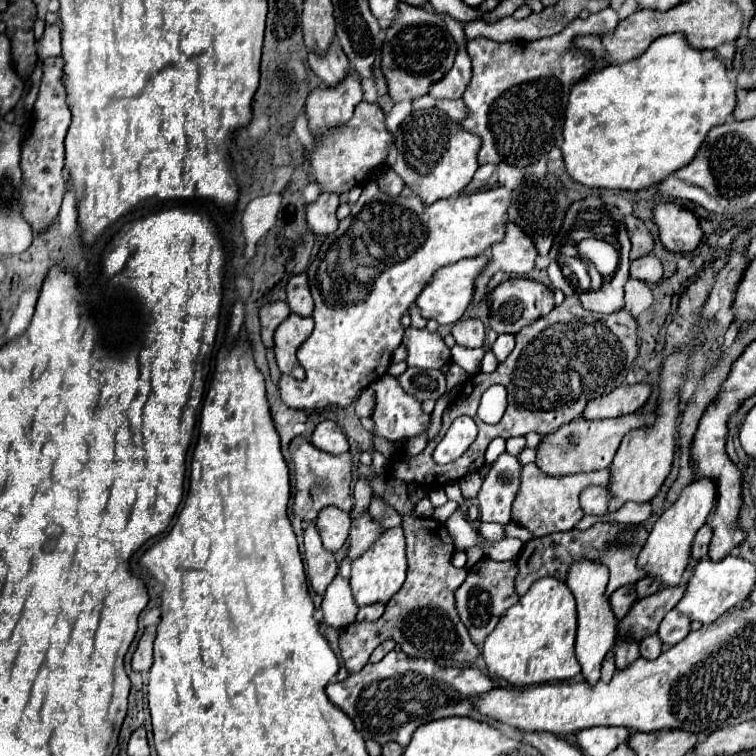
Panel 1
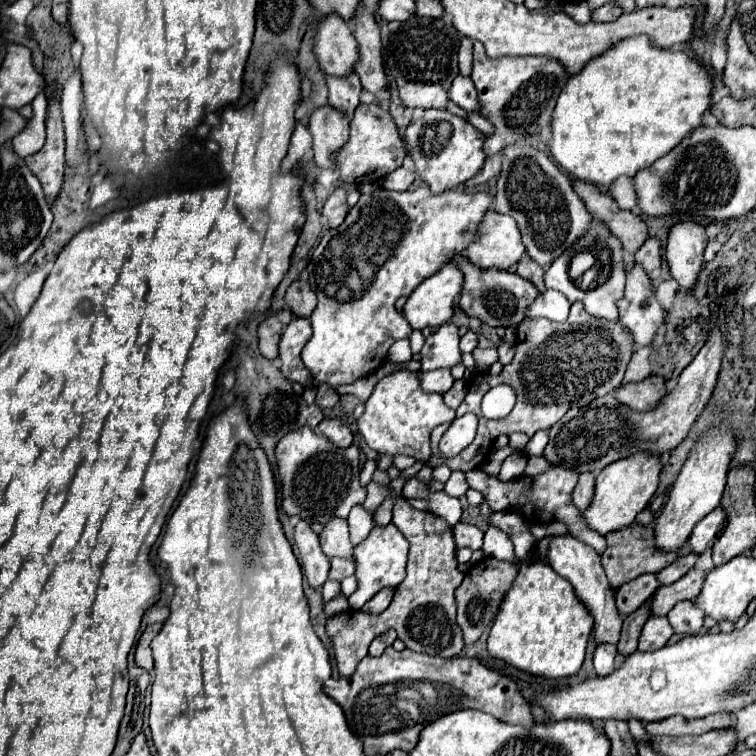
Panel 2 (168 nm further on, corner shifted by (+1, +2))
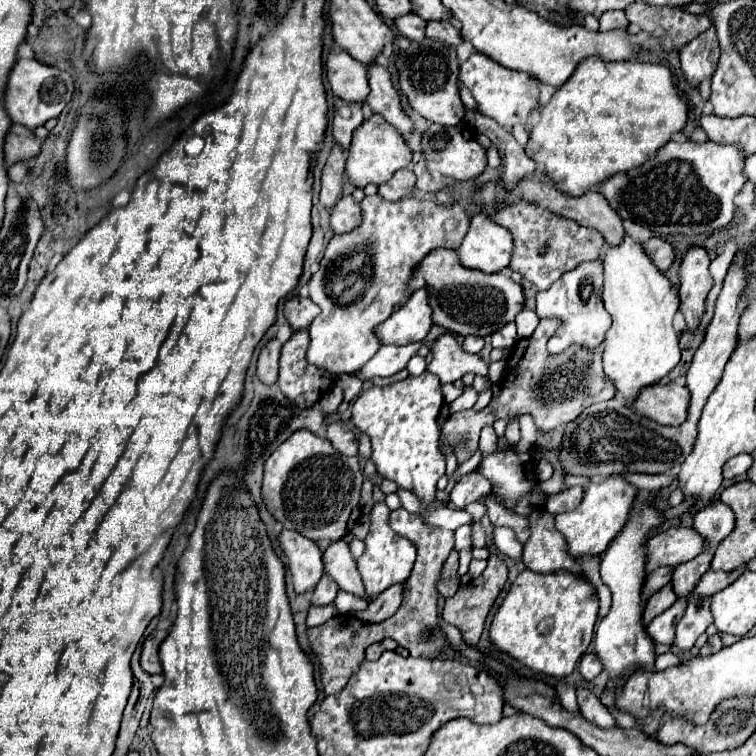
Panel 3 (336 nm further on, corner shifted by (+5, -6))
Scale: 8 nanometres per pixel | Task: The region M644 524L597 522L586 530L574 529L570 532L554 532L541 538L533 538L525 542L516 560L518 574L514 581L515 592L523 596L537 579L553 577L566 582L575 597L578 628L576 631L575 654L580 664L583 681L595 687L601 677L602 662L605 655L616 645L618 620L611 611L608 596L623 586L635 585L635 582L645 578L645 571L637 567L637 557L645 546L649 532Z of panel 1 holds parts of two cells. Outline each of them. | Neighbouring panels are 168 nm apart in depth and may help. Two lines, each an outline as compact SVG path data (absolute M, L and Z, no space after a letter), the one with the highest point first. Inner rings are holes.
M597 522L586 530L554 532L525 542L516 560L518 566L518 574L514 581L516 594L519 597L523 596L537 579L545 577L566 582L570 567L578 560L599 562L609 569L609 580L605 589L607 597L623 586L635 585L635 582L647 576L645 571L637 567L637 557L649 538L649 532L643 525L643 523Z
M589 560L573 562L567 576L567 586L575 597L578 628L576 631L575 654L580 664L583 681L595 687L601 677L602 662L605 655L616 645L618 620L611 611L605 593L609 580L609 569L602 563Z

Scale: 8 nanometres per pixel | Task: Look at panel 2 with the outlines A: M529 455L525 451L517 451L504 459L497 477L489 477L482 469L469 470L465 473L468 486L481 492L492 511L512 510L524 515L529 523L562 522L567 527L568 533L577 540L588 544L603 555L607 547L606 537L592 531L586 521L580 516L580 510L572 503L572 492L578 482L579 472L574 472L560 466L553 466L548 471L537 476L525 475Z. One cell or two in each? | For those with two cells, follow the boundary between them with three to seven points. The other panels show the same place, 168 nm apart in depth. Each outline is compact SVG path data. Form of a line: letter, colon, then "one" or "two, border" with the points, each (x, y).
A: two, border (524, 475), (511, 480), (501, 480), (496, 477)

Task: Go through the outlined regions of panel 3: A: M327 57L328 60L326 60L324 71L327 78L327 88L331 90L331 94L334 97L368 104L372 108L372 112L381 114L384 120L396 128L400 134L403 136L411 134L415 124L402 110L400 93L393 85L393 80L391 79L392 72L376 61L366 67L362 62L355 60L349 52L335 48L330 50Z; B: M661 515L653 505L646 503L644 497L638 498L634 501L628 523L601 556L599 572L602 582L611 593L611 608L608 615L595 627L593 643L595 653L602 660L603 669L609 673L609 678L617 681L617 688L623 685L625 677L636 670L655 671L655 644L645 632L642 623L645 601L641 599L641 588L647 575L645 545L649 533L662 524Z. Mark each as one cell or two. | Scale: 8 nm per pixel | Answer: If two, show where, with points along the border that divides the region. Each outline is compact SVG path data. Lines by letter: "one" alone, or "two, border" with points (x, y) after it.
A: two, border (367, 67), (368, 93), (362, 103)
B: one

